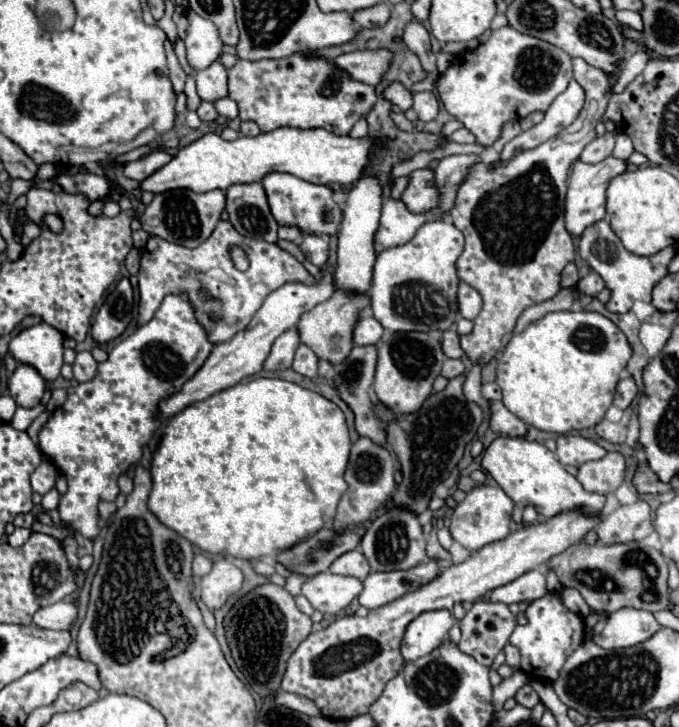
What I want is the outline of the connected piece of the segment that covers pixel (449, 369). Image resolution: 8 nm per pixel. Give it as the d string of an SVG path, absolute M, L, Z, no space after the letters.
M446 360L446 362L444 362L444 366L442 366L442 376L444 376L444 378L452 380L452 378L456 378L456 376L460 376L460 374L464 374L464 364L462 364L462 360Z

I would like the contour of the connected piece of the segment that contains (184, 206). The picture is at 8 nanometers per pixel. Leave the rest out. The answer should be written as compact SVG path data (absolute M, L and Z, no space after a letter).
M172 190L172 192L156 194L154 200L146 206L144 214L140 216L140 222L142 222L142 228L152 236L160 236L168 242L174 242L186 248L196 248L212 234L224 210L224 202L226 202L226 196L222 190L212 190L206 194L194 194L190 190Z

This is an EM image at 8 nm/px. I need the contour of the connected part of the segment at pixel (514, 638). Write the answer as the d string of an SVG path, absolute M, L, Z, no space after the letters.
M546 594L534 602L528 604L526 610L528 626L516 626L516 630L510 636L510 644L514 644L522 654L522 672L528 678L554 682L560 668L564 666L564 660L584 642L584 620L580 614L570 612L560 602L558 594Z

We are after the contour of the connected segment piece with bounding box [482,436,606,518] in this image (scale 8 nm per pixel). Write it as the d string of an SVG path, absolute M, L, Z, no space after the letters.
M496 438L482 454L482 470L490 474L518 506L534 506L536 512L546 518L552 518L558 512L576 506L580 506L588 514L600 516L602 506L606 502L604 494L586 492L580 482L572 474L568 474L564 466L556 460L554 452L550 452L540 442L530 442L526 438Z

